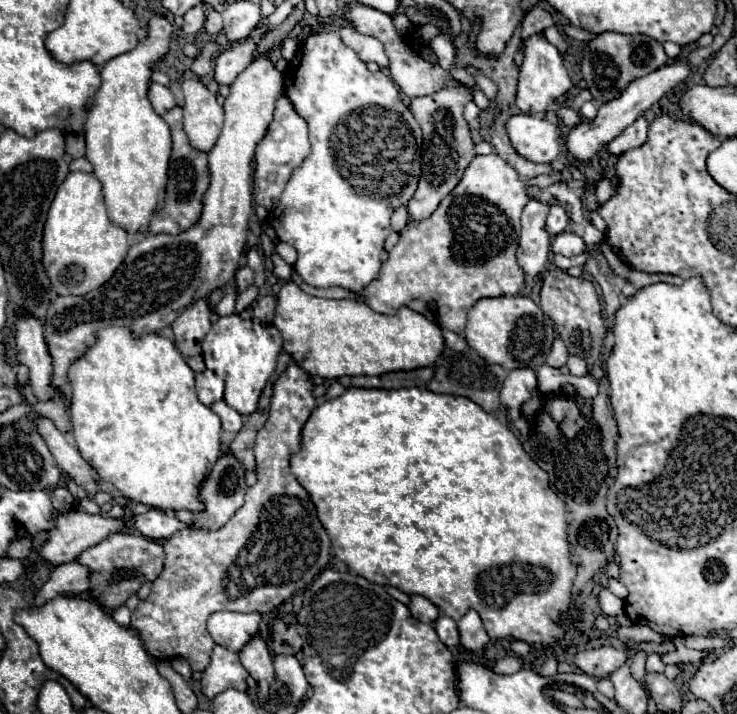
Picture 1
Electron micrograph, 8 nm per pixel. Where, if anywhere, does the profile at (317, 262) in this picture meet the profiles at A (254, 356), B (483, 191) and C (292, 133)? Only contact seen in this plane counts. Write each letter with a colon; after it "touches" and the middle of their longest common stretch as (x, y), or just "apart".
A: apart
B: touches (372, 279)
C: touches (308, 140)

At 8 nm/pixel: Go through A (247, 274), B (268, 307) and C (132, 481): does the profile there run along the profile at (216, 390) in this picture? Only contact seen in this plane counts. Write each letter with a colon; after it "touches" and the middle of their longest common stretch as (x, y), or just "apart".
A: apart
B: apart
C: touches (196, 393)

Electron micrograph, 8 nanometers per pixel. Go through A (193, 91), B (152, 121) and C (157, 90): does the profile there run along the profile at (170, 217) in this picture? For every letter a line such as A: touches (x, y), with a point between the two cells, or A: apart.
A: touches (187, 135)
B: touches (166, 173)
C: touches (169, 109)

